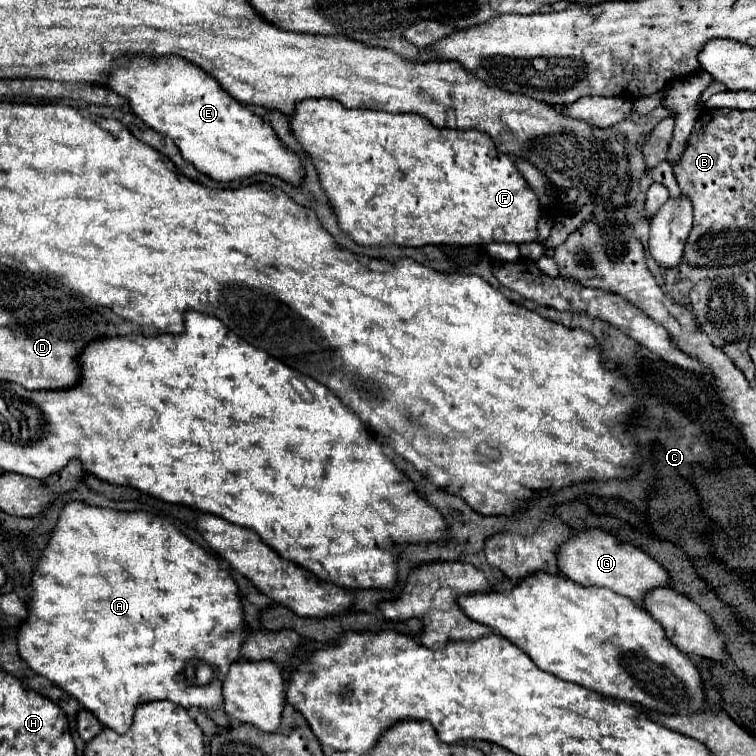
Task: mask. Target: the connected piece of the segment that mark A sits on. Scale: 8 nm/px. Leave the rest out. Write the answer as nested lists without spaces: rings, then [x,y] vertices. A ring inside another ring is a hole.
[[[69,502],[65,504],[59,522],[51,534],[51,540],[47,548],[43,550],[43,556],[33,572],[33,598],[29,602],[29,616],[23,622],[17,644],[19,644],[19,654],[21,658],[33,668],[37,674],[49,678],[55,682],[59,688],[67,690],[73,698],[79,700],[83,708],[93,712],[105,728],[111,728],[119,734],[127,732],[133,720],[133,712],[139,704],[155,702],[155,700],[169,700],[175,702],[177,706],[183,708],[219,708],[223,706],[223,696],[221,696],[221,684],[225,680],[225,674],[233,662],[241,660],[241,646],[247,638],[247,622],[245,622],[245,610],[241,604],[239,596],[239,586],[233,580],[233,576],[219,566],[219,560],[211,556],[207,550],[191,542],[179,528],[169,524],[165,518],[153,516],[149,512],[119,512],[119,510],[109,510],[109,508],[97,508],[97,506],[87,506],[83,502]],[[207,664],[213,668],[213,678],[207,684],[201,684],[197,680],[197,666]]]

